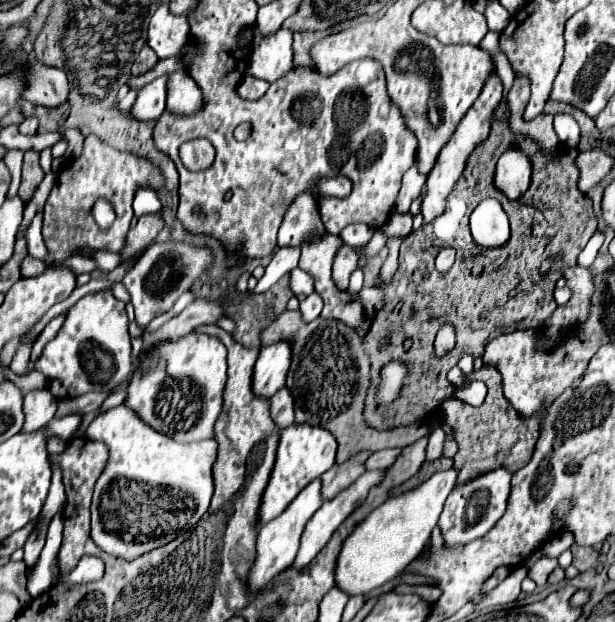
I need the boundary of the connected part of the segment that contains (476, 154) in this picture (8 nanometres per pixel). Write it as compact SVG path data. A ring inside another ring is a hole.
M500 103L494 111L488 139L478 143L470 153L462 171L462 183L456 183L448 197L466 201L466 207L469 208L460 223L460 231L456 233L456 245L452 245L454 249L458 247L456 267L450 269L456 273L450 275L450 271L446 271L438 275L434 259L440 251L440 245L432 227L428 225L410 233L400 245L400 267L396 270L392 285L384 289L388 305L376 315L368 335L364 337L364 347L371 361L371 386L365 399L364 419L376 429L392 429L398 425L414 423L422 415L434 411L446 399L450 399L454 385L446 379L446 371L454 367L466 353L472 357L482 355L488 341L500 335L504 325L510 327L510 331L538 329L556 309L552 289L562 277L562 271L548 271L546 275L540 275L538 269L542 261L552 255L562 255L566 267L576 265L578 253L596 231L598 219L592 211L592 199L578 189L578 149L544 155L534 139L510 131L508 117L508 105ZM510 147L522 147L534 167L532 185L518 201L508 201L492 181L496 159ZM486 197L498 197L510 219L510 239L498 249L484 249L476 245L469 228L469 217L473 209L480 199ZM444 323L454 325L458 347L454 347L448 355L436 359L432 353L432 343L440 325ZM378 339L382 339L382 343ZM390 359L402 361L408 367L408 375L396 401L392 401L382 411L376 409L375 394L381 380L380 371Z

